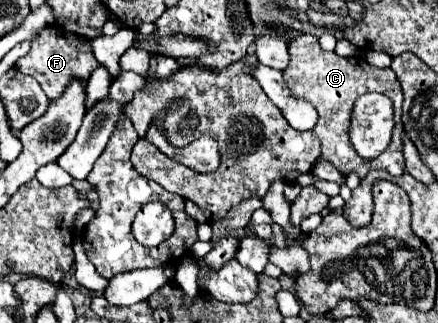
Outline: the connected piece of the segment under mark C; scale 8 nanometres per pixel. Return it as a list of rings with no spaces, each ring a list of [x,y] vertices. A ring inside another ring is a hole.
[[[299,35],[297,39],[291,41],[289,45],[289,55],[291,63],[285,69],[285,81],[289,81],[289,89],[297,93],[297,97],[309,101],[317,111],[319,111],[319,123],[317,123],[317,137],[321,141],[321,155],[329,159],[343,175],[349,175],[351,171],[357,171],[359,177],[363,177],[369,169],[385,169],[391,175],[401,175],[405,171],[405,161],[403,161],[403,125],[401,125],[401,103],[403,103],[403,93],[401,85],[391,69],[377,69],[369,65],[363,57],[339,57],[333,51],[323,51],[317,37],[313,35]],[[367,91],[377,91],[387,95],[393,101],[393,111],[395,111],[395,127],[391,135],[391,143],[387,151],[383,151],[377,159],[373,161],[361,161],[357,157],[353,145],[349,145],[349,117],[353,103],[357,97],[361,97]]]

